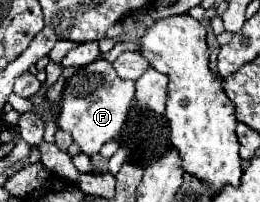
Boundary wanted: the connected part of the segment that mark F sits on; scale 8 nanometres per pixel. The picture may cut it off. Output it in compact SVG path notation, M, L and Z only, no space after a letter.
M97 59L85 67L81 67L65 85L65 91L63 91L63 97L61 97L61 115L57 117L57 125L59 129L71 133L73 141L81 147L83 153L87 155L93 155L101 149L103 143L111 141L111 139L117 139L125 121L127 121L127 113L131 109L131 101L133 101L133 95L135 95L135 85L133 81L125 81L121 79L115 71L113 71L113 65L107 63L105 59Z

